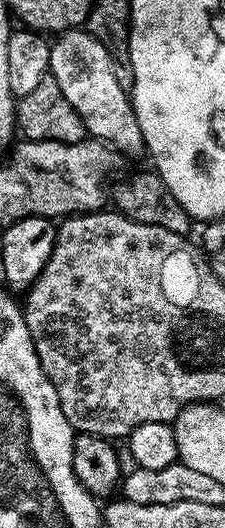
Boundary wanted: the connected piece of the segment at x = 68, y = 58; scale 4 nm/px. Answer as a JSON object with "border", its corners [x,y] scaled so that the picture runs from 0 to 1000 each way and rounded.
{"border":[[[382,53],[302,57],[262,63],[244,72],[258,74],[236,74],[222,91],[218,140],[240,146],[249,159],[267,159],[267,174],[284,174],[284,182],[302,182],[302,197],[320,197],[320,205],[356,220],[356,227],[382,239],[387,256],[404,263],[467,269],[547,295],[613,290],[627,294],[644,286],[649,275],[640,258],[622,250],[622,235],[604,235],[596,199],[582,197],[569,184],[564,165],[542,163],[533,152],[516,152],[507,114],[462,91],[462,83],[444,83],[444,76],[427,76]]]}

